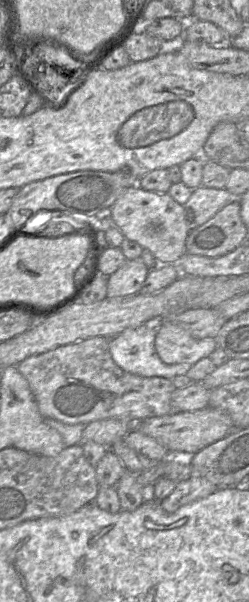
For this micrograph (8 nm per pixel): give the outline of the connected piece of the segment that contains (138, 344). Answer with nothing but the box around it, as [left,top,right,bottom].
[109,320,217,379]

